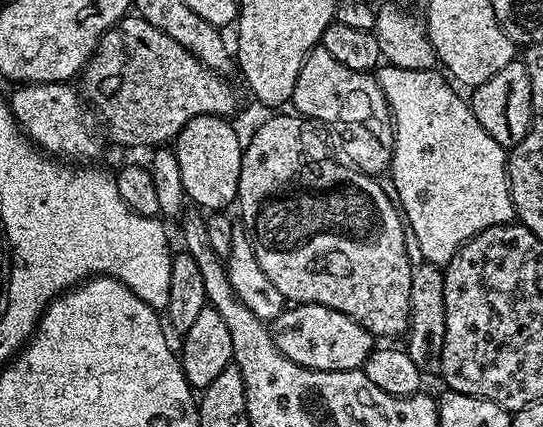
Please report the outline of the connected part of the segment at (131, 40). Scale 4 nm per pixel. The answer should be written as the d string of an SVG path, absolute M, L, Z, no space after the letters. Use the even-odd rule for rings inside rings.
M127 16L121 22L117 22L100 40L96 52L88 60L88 64L83 68L80 75L80 83L82 82L80 93L89 105L90 102L94 105L95 112L106 121L106 130L110 133L112 141L119 142L122 146L150 146L149 148L157 148L177 139L178 133L184 128L184 124L188 124L188 120L192 120L196 116L204 116L205 114L230 116L230 113L238 106L238 94L230 87L230 80L229 77L217 74L212 68L205 66L195 54L188 52L180 44L176 44L176 40L172 40L172 36L164 36L164 32L160 32L160 28L152 28L152 24L148 24L143 18Z

